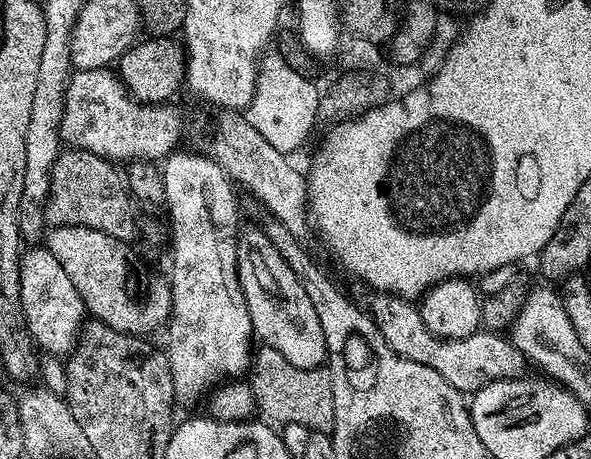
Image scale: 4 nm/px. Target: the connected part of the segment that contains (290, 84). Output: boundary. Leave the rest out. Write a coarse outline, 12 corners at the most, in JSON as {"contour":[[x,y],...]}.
{"contour":[[265,53],[246,117],[289,156],[318,123],[321,87]]}

